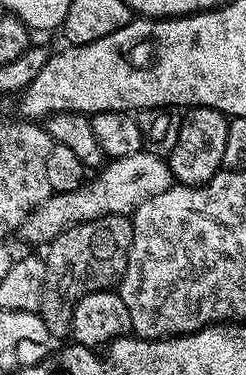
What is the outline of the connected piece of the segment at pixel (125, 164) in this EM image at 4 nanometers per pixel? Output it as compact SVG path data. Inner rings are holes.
M138 151L129 157L112 159L98 172L96 179L88 178L83 186L69 193L53 193L19 228L18 238L28 239L31 243L50 244L65 229L102 215L130 216L149 197L165 193L173 185L171 170L166 158L150 155L147 151Z

